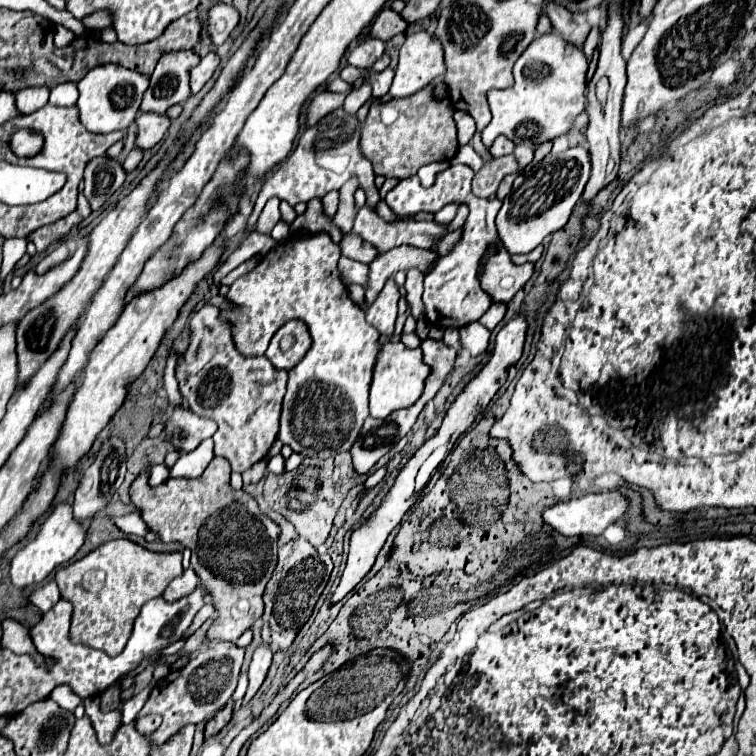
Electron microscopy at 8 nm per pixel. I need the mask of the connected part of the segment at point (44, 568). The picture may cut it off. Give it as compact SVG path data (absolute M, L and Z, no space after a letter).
M60 503L56 505L46 519L42 521L36 537L32 541L28 541L28 545L24 545L12 559L10 563L10 579L16 587L26 587L26 585L40 585L50 573L52 569L56 569L58 565L70 561L78 549L84 545L86 539L86 531L88 531L88 523L80 523L74 519L72 515L72 507L68 503Z

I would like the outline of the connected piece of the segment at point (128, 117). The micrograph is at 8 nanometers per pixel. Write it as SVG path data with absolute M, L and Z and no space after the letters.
M100 65L84 75L78 81L80 89L80 121L92 133L110 133L118 129L128 129L134 121L138 107L142 103L142 95L148 89L150 77L138 71L130 71L120 65Z

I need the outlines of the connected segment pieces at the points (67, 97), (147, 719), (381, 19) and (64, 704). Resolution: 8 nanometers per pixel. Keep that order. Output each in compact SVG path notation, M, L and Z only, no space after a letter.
M72 81L60 83L54 89L50 89L50 103L52 105L70 107L76 103L76 99L78 99L78 89L76 89L76 83L72 83Z
M158 714L146 715L136 719L136 729L146 735L146 733L152 733L155 730L155 720L161 720L161 716Z
M384 7L384 9L376 15L376 19L372 21L372 25L370 25L370 37L380 39L380 41L386 43L386 41L392 39L394 35L404 33L406 27L408 27L408 23L400 17L400 13L392 11L390 7Z
M60 685L60 687L56 687L54 691L52 691L52 695L50 695L50 699L52 701L56 701L62 709L66 709L66 711L74 711L82 701L80 701L80 697L78 695L74 695L68 687L64 687L64 685Z

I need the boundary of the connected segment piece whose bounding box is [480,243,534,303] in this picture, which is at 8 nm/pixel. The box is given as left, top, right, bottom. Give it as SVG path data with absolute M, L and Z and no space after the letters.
M494 243L494 247L484 261L486 269L482 269L480 285L494 303L508 303L514 293L532 277L534 263L514 265L500 243Z

